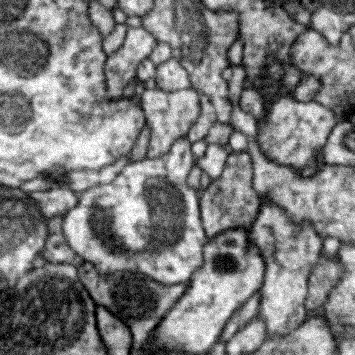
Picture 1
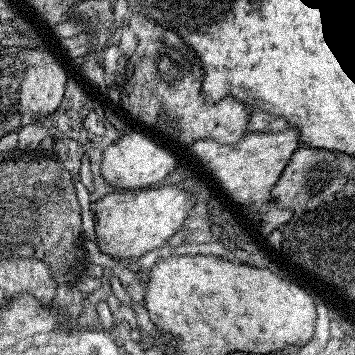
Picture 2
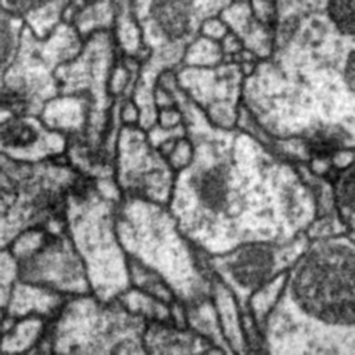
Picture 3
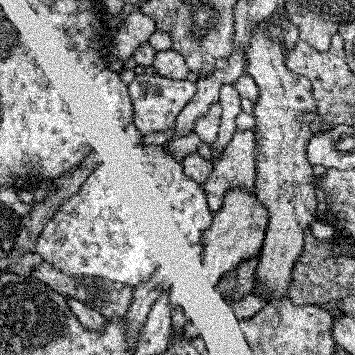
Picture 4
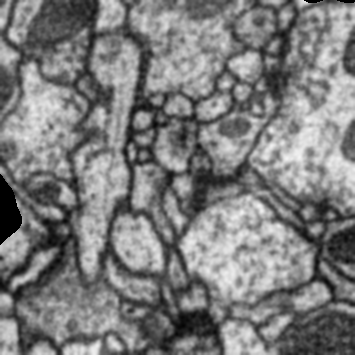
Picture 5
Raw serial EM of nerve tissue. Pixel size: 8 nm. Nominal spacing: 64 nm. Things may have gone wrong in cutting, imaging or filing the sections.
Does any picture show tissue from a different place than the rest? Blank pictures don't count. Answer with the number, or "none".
2

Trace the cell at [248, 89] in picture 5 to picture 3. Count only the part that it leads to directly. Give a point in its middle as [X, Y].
[230, 45]

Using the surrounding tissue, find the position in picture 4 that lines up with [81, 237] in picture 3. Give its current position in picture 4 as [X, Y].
[294, 248]

